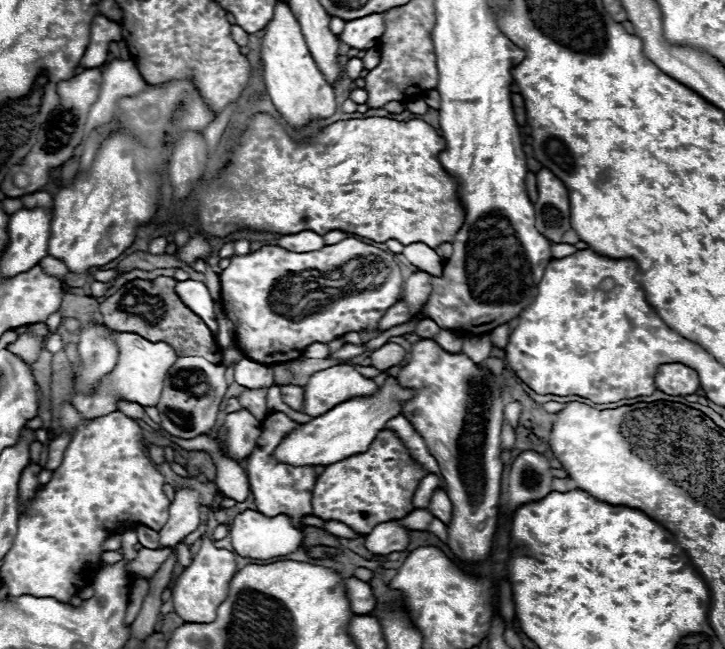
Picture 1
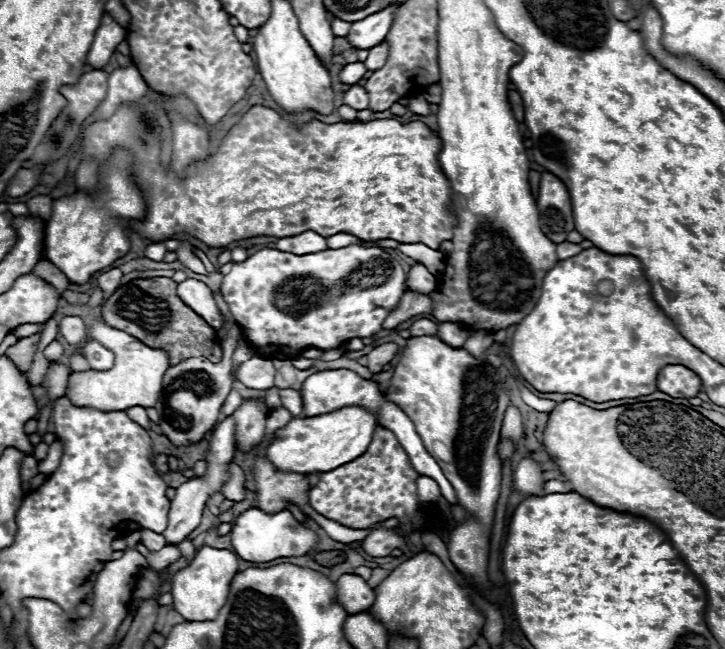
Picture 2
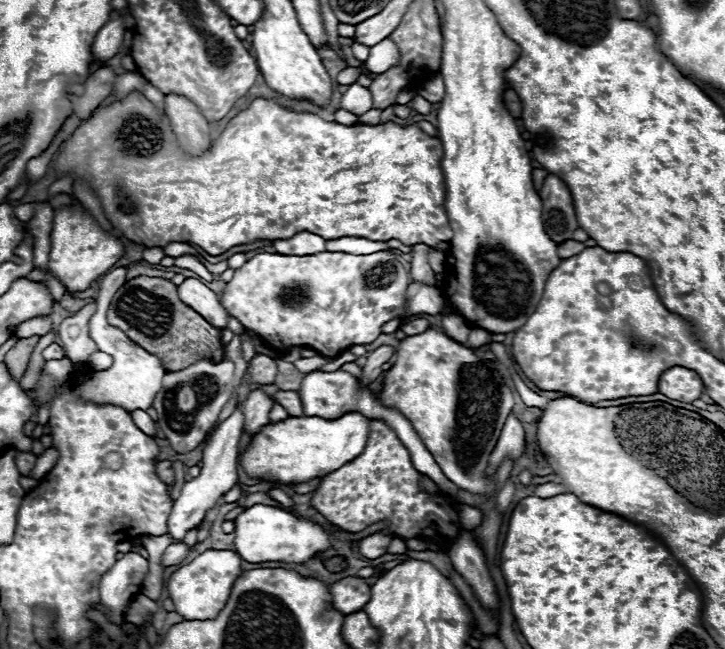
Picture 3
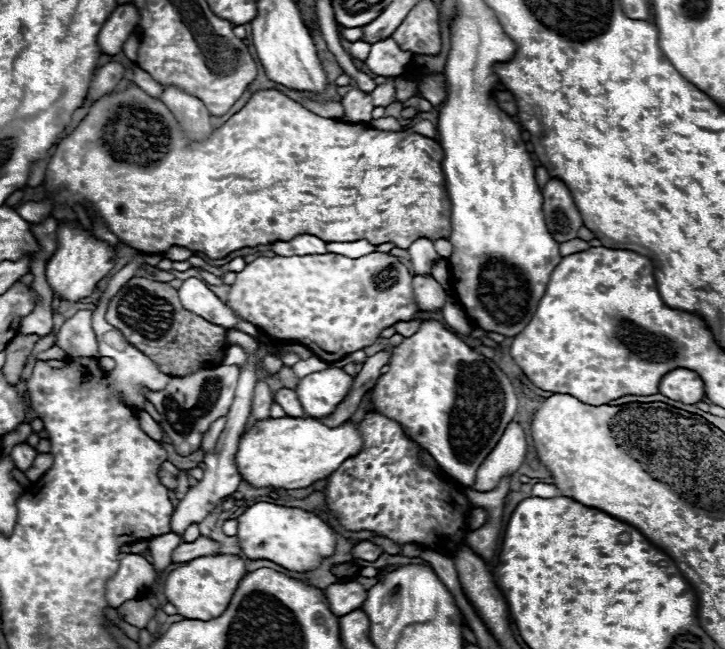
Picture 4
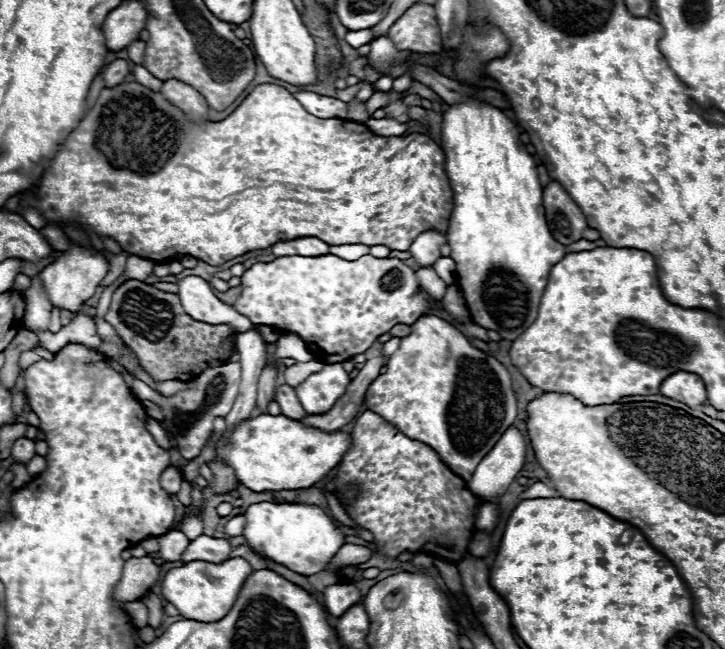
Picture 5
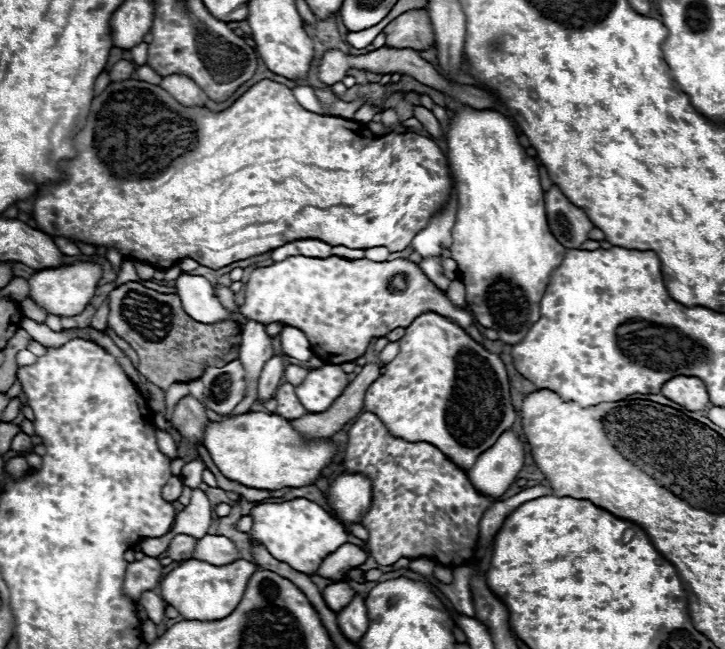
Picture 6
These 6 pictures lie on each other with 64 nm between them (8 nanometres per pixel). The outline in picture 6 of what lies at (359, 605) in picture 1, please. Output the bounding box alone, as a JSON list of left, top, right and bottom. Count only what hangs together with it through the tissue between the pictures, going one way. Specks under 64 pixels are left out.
[322,582,354,612]

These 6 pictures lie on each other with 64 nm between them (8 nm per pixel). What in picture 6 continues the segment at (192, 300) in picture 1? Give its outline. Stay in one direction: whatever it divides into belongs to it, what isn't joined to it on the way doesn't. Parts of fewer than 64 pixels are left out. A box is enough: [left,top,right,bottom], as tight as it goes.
[176,274,246,326]

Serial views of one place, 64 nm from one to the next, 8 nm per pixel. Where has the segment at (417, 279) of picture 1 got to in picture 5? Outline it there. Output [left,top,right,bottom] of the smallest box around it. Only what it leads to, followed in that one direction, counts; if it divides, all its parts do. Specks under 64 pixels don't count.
[410,230,446,266]

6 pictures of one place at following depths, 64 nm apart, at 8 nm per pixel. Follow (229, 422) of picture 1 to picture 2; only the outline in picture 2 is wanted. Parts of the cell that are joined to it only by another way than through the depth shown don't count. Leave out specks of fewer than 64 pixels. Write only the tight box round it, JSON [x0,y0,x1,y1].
[234,398,268,450]

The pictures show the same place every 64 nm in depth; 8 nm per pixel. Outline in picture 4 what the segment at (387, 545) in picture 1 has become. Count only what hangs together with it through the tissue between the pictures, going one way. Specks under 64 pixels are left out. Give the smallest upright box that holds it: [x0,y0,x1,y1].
[350,540,382,560]

